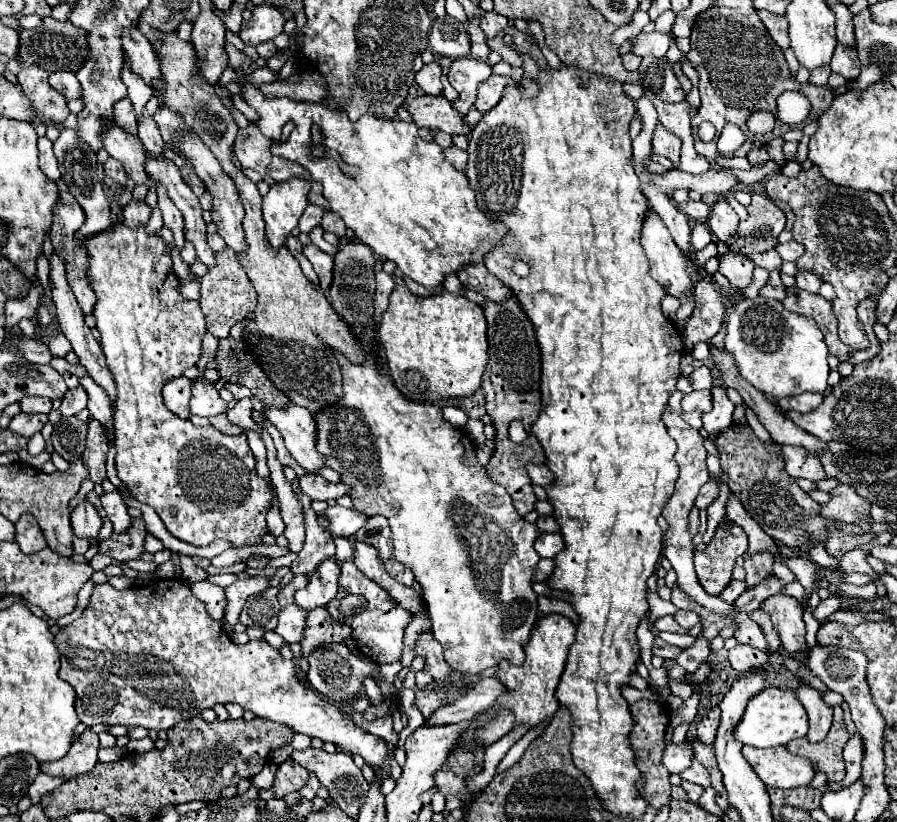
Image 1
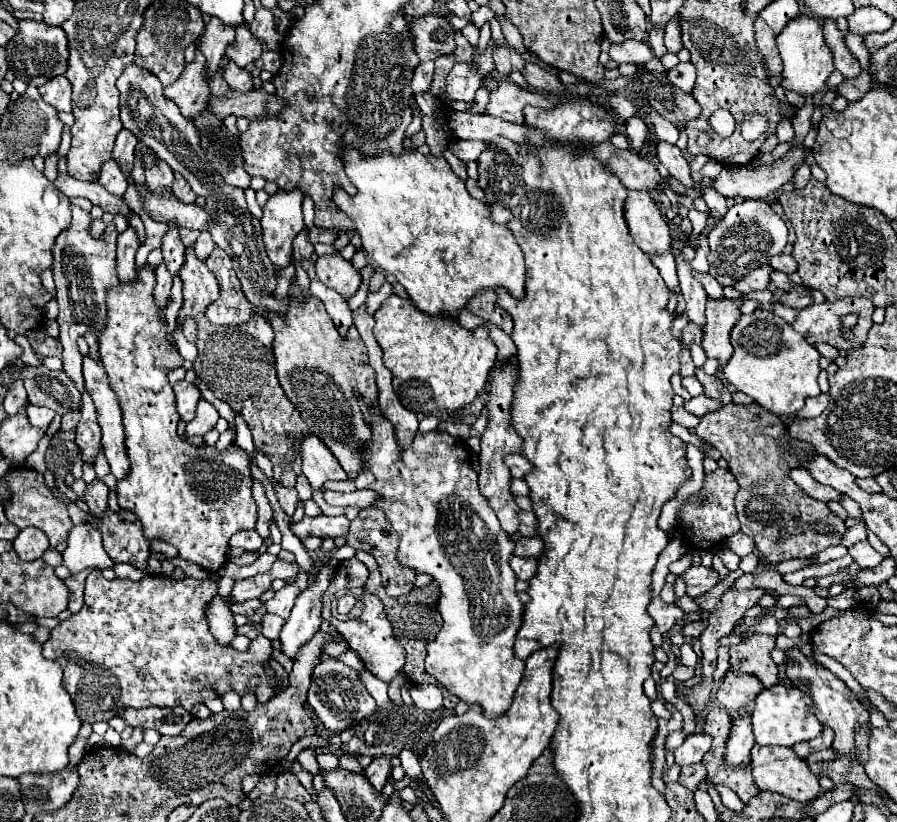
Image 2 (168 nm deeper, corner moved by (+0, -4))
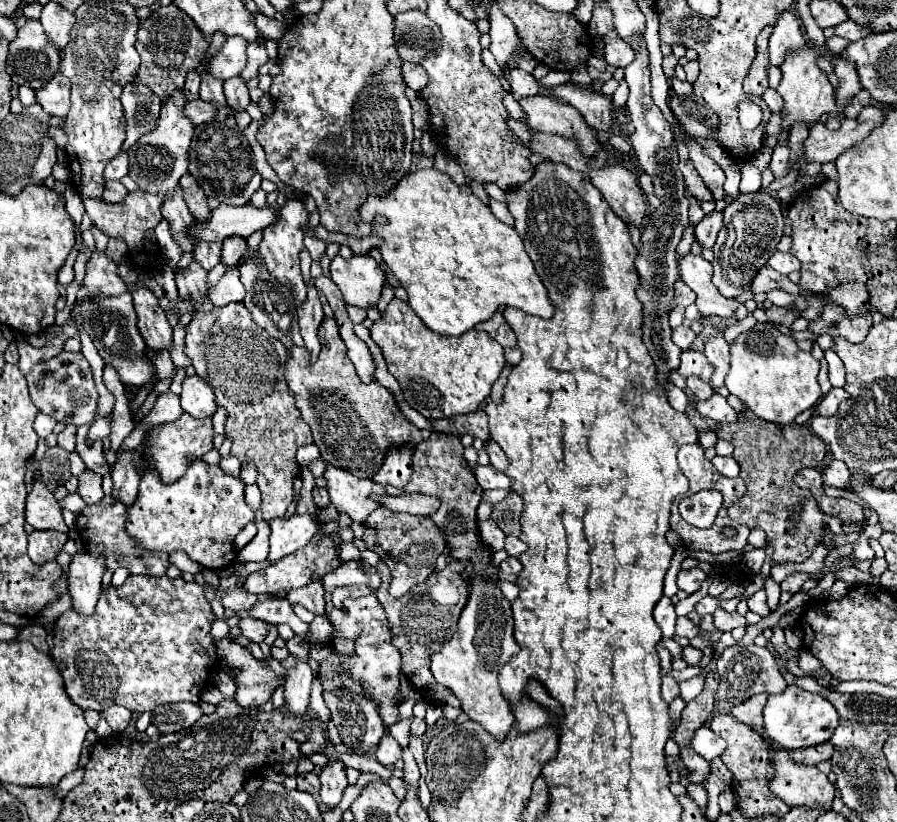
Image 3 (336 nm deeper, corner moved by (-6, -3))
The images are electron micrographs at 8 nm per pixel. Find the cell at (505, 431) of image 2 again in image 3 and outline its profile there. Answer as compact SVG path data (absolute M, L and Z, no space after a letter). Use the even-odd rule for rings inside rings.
M481 503L477 507L477 531L479 531L481 543L491 553L497 553L497 551L503 549L505 533L497 527L497 523L489 515L491 515L491 503Z

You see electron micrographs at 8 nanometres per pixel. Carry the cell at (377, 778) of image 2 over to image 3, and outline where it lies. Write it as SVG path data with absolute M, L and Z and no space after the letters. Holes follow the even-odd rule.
M383 735L381 743L377 745L375 759L377 759L381 765L385 765L385 767L393 767L395 761L401 759L401 747L399 747L399 743L397 743L391 735Z

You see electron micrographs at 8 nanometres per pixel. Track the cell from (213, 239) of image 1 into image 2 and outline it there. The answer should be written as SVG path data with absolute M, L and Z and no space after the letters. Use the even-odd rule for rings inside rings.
M203 230L203 232L199 234L197 242L195 242L195 254L197 254L201 260L205 260L205 258L213 252L213 248L215 248L215 242L213 242L211 234L209 234L207 230Z

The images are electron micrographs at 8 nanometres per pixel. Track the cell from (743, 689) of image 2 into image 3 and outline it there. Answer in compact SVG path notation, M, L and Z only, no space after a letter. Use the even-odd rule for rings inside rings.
M755 695L753 699L749 699L749 701L733 707L731 715L735 719L739 719L741 723L753 727L753 729L761 729L763 727L763 715L761 715L761 711L763 711L763 707L767 703L767 697L769 695Z

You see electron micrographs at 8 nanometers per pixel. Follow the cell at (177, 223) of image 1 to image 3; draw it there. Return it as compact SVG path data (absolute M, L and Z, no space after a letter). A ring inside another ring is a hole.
M189 263L189 267L177 275L179 297L189 301L189 313L209 313L213 303L209 301L207 289L207 271L199 263Z

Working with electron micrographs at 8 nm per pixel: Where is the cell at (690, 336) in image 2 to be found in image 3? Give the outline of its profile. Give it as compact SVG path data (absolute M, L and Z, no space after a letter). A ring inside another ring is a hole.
M679 325L673 329L673 343L681 349L689 349L691 341L695 339L695 333L687 325Z

